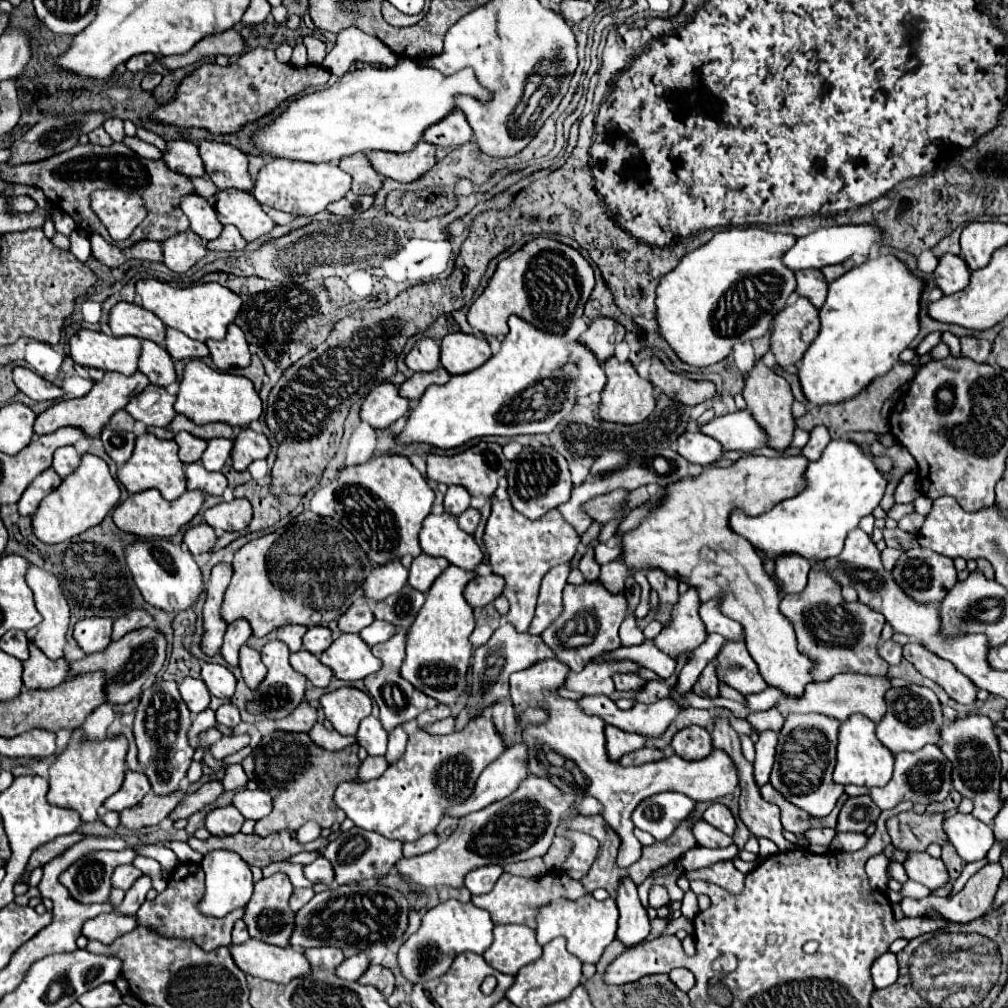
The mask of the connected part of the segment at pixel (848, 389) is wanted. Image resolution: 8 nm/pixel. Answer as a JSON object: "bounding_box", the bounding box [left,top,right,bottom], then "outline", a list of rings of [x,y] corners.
{"bounding_box":[798,254,926,404],"outline":[[[884,254],[878,258],[868,258],[864,264],[852,268],[838,280],[828,286],[828,298],[820,308],[820,334],[806,350],[802,364],[798,368],[802,392],[812,404],[836,404],[856,396],[864,390],[876,376],[882,376],[892,370],[898,362],[902,350],[910,346],[910,342],[920,332],[920,300],[926,288],[926,280],[914,274],[902,260],[894,254]]]}

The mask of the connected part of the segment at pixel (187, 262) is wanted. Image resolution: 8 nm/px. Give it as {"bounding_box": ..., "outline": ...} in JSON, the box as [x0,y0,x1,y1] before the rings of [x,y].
{"bounding_box":[162,232,206,272],"outline":[[[178,232],[178,236],[168,238],[166,242],[162,242],[162,262],[174,270],[174,272],[186,272],[190,266],[194,266],[204,254],[206,254],[206,246],[202,242],[202,238],[192,232]]]}

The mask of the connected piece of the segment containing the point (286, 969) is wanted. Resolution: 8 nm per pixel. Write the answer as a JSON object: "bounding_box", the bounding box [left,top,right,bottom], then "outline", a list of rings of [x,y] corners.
{"bounding_box":[232,938,312,984],"outline":[[[250,938],[240,946],[232,946],[232,956],[242,972],[278,984],[288,984],[292,978],[312,972],[306,954],[294,950],[292,946],[278,948]]]}

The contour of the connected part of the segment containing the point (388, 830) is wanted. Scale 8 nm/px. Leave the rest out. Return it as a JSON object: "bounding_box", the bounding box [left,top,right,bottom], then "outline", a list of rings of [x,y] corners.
{"bounding_box":[334,716,508,842],"outline":[[[490,716],[470,720],[460,732],[434,736],[418,728],[408,736],[404,756],[390,764],[388,770],[368,782],[342,782],[334,792],[334,804],[364,830],[374,830],[386,838],[414,842],[422,834],[434,832],[444,818],[446,808],[462,804],[474,792],[482,770],[508,748],[498,736]]]}

